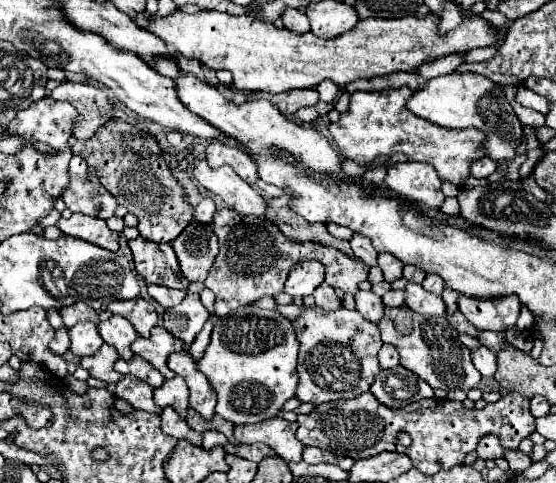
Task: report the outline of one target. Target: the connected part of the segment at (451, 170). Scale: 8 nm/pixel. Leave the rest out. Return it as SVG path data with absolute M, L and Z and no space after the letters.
M409 87L383 89L383 91L355 91L349 99L349 109L341 113L339 121L331 123L329 131L339 147L339 153L345 159L353 159L359 165L371 163L381 155L393 155L397 151L405 153L409 161L421 161L435 167L443 181L451 181L457 187L463 187L471 175L471 163L485 157L481 145L485 133L467 127L467 129L447 129L439 127L427 119L419 119L407 111L405 103L413 95Z

